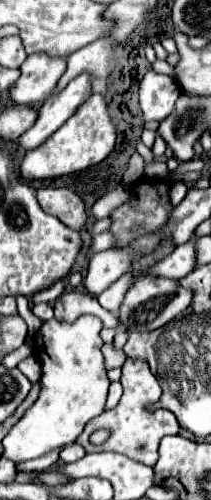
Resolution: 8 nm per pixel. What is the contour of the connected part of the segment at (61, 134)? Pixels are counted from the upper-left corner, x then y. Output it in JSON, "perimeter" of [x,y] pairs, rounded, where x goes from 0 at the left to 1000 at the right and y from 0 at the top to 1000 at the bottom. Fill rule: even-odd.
{"perimeter":[[[436,188],[389,216],[294,252],[199,296],[161,296],[161,304],[123,304],[95,344],[133,360],[209,360],[209,356],[265,356],[332,344],[398,340],[417,332],[474,328],[550,288],[550,252],[531,248],[521,224],[512,224],[512,200],[483,188]]]}

